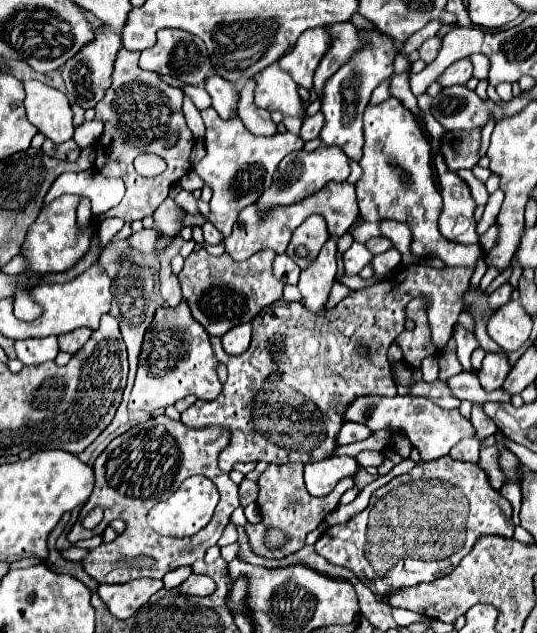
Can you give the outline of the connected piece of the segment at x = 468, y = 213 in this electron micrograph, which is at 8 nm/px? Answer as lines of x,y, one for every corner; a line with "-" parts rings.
440,153
434,157
434,167
438,173
438,185
444,199
444,207
438,219
440,233
454,243
464,243
464,245
478,243
476,221
474,221
476,203
470,195
468,185
456,173
448,171

